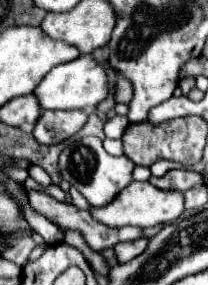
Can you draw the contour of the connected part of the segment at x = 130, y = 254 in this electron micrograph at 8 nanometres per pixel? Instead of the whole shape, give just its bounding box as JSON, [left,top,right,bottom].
[114,237,150,263]

